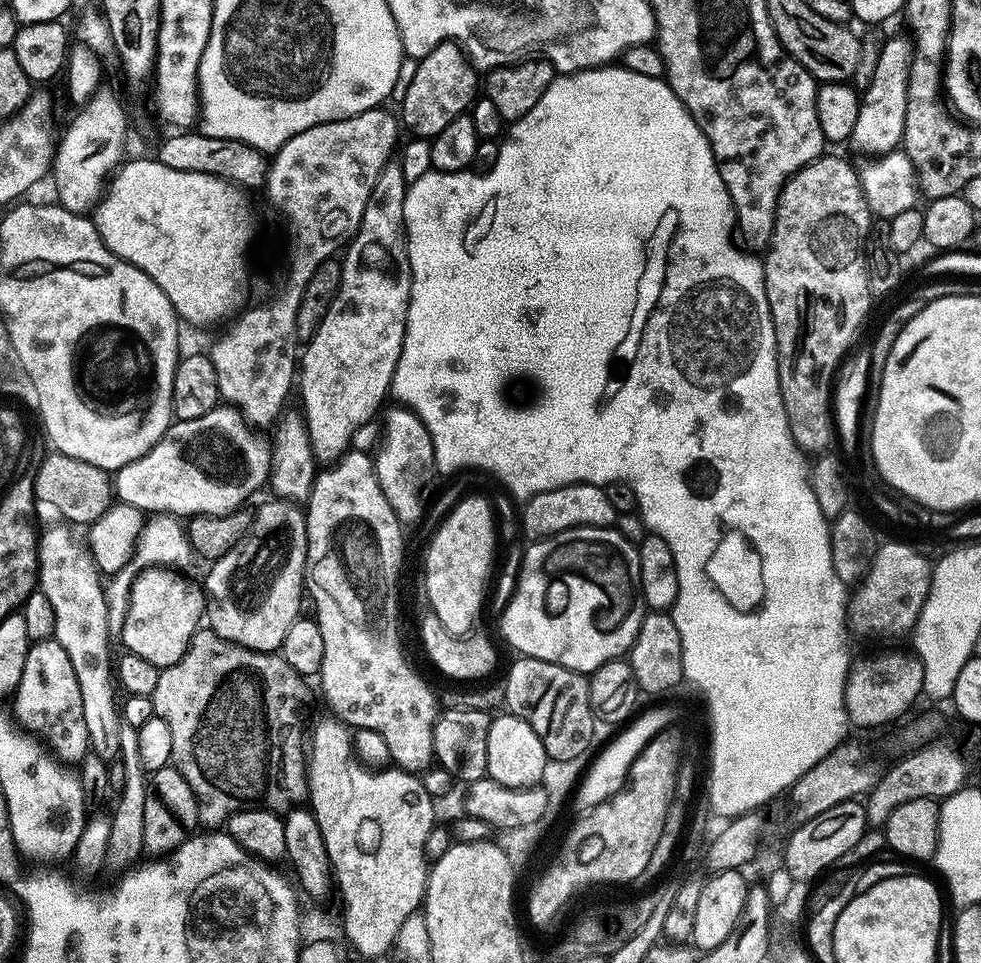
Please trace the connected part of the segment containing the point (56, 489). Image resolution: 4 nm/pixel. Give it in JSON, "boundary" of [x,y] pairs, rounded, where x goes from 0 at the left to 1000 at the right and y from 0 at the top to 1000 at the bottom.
{"boundary":[[[53,467],[50,470],[42,480],[41,487],[35,490],[38,520],[42,524],[50,523],[61,535],[58,537],[64,538],[73,546],[92,546],[100,538],[104,538],[104,534],[108,534],[108,530],[116,521],[116,503],[111,491],[100,484],[92,484],[92,480],[71,476],[62,469]]]}

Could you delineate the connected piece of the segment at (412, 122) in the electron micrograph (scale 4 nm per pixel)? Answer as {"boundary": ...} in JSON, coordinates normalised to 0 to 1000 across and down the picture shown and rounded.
{"boundary":[[[464,44],[448,46],[424,67],[424,76],[412,96],[410,129],[424,143],[439,143],[451,139],[463,123],[474,119],[486,103],[486,74],[478,66],[472,51]]]}

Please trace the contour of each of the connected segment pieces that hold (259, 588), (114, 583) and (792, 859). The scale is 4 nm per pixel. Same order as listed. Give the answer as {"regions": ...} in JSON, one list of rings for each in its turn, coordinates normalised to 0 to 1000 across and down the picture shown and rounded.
{"regions":[[[[276,517],[265,529],[260,529],[257,544],[253,547],[251,556],[245,560],[243,567],[239,567],[239,571],[234,571],[226,579],[215,583],[212,599],[206,603],[207,610],[210,612],[210,644],[217,656],[222,657],[226,663],[230,663],[234,667],[245,670],[247,673],[254,673],[260,677],[281,677],[288,674],[292,657],[296,654],[296,650],[300,650],[300,646],[307,643],[305,638],[305,622],[312,613],[312,591],[314,589],[314,547],[312,546],[312,532],[305,522],[287,519],[284,517]]],[[[155,534],[148,539],[147,549],[139,564],[139,570],[135,576],[135,583],[128,589],[113,599],[108,606],[110,620],[110,655],[121,658],[128,646],[130,638],[130,622],[135,617],[135,606],[144,594],[153,590],[172,590],[174,592],[187,592],[192,590],[198,582],[198,572],[192,562],[192,553],[189,545],[180,537],[174,534]]],[[[876,830],[863,831],[854,837],[846,837],[846,841],[828,847],[806,862],[807,869],[802,870],[799,877],[798,901],[805,906],[805,912],[810,916],[828,914],[856,894],[858,887],[879,870],[883,862],[883,839]]]]}

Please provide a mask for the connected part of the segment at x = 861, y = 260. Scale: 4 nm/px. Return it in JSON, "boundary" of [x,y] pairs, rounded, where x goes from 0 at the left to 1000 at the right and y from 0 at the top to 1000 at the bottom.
{"boundary":[[[838,160],[833,166],[827,166],[825,170],[821,170],[820,173],[812,175],[797,193],[795,205],[791,211],[789,239],[787,240],[787,246],[782,259],[777,266],[781,309],[785,318],[785,326],[789,334],[789,347],[791,348],[791,371],[793,372],[793,393],[795,394],[795,404],[797,405],[797,417],[801,426],[805,451],[812,463],[815,464],[815,468],[821,471],[827,471],[827,469],[840,471],[847,466],[844,464],[848,461],[848,453],[850,457],[850,391],[853,389],[858,375],[865,369],[864,360],[867,359],[869,352],[872,351],[873,344],[877,341],[877,335],[884,330],[885,323],[889,320],[889,312],[891,313],[889,298],[885,296],[885,268],[883,265],[885,243],[889,240],[891,225],[885,216],[881,198],[877,192],[876,178],[872,173],[869,175],[858,163],[844,161]]]}

